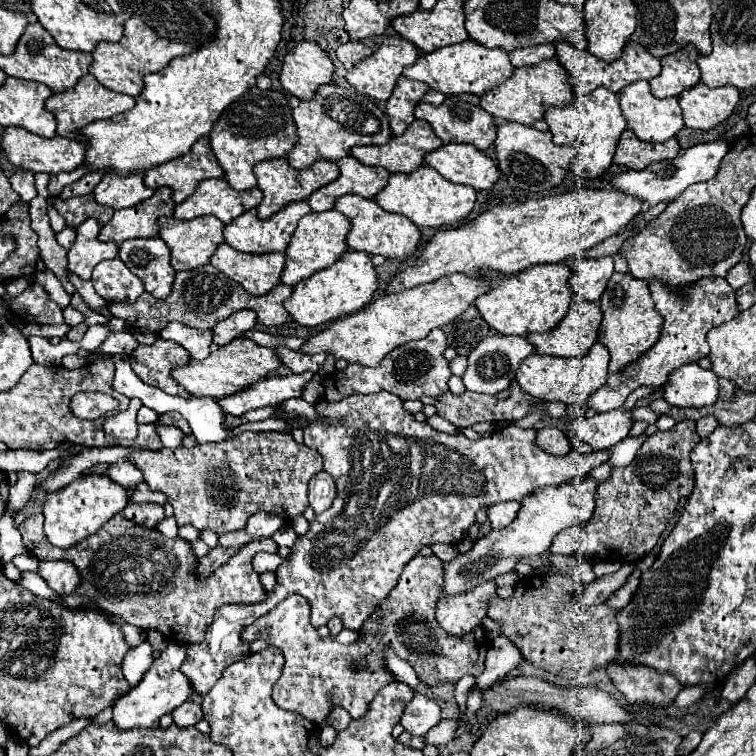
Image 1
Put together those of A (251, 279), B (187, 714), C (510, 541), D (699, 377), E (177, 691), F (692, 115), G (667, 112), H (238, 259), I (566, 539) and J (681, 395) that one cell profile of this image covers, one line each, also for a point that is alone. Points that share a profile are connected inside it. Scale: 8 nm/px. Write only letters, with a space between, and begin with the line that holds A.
A H
B
C
D J
E
F
G
I

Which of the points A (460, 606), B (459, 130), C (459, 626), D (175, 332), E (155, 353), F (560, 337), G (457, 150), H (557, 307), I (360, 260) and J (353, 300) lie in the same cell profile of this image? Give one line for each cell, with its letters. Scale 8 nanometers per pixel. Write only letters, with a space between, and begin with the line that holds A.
A C
B
D
E
F
G
H
I J

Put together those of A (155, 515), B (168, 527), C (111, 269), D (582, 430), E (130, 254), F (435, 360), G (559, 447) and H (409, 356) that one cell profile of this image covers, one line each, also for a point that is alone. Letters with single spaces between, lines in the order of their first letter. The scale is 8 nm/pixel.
A
B
C
D
E
F H
G

